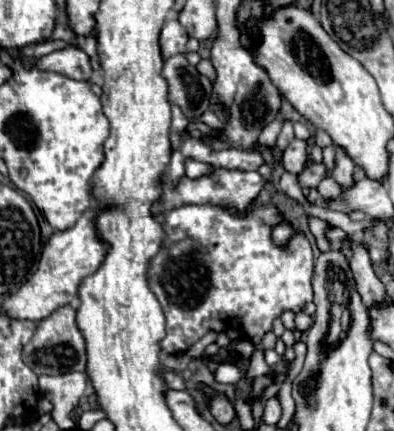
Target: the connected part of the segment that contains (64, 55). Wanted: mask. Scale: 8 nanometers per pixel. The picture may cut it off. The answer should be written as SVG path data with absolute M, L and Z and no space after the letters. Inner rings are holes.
M67 46L63 50L55 50L47 56L43 56L43 60L39 60L39 68L47 68L51 72L65 74L73 80L91 80L91 76L93 76L89 56L75 46Z

